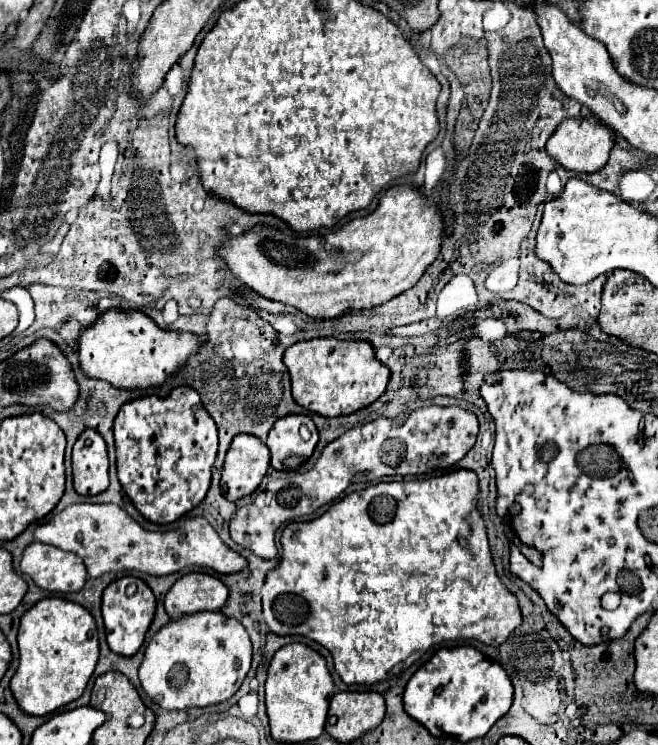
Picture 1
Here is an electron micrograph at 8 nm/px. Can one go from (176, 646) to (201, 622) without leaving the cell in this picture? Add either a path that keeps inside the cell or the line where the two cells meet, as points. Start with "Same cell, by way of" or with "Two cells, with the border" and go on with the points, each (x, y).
Same cell, by way of (187, 638)

